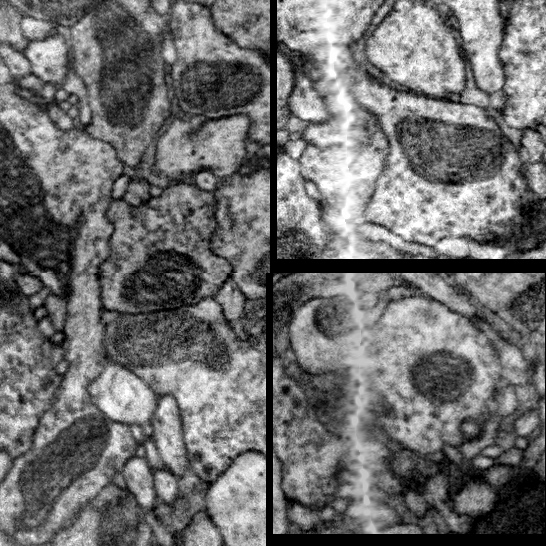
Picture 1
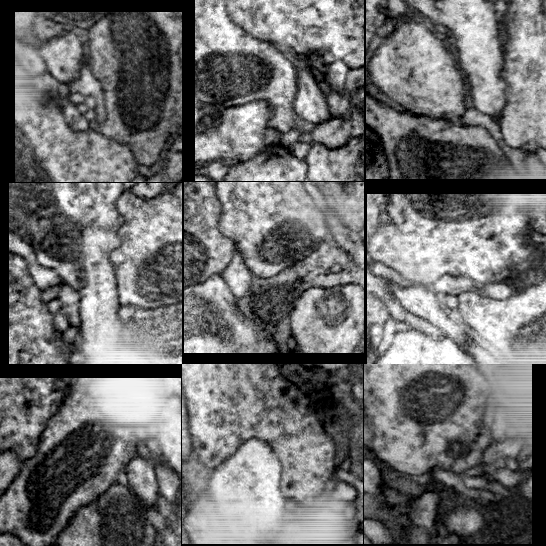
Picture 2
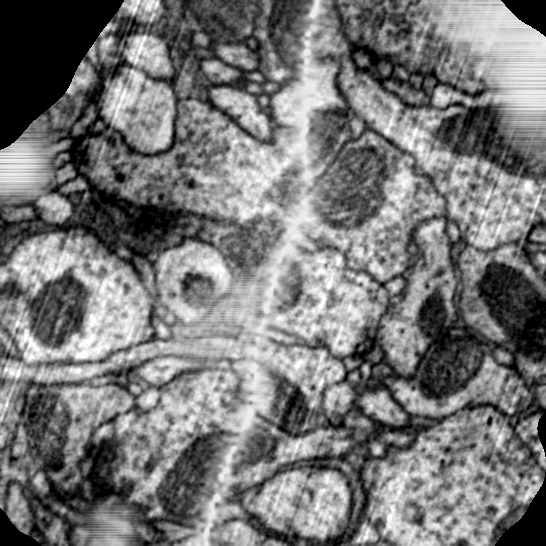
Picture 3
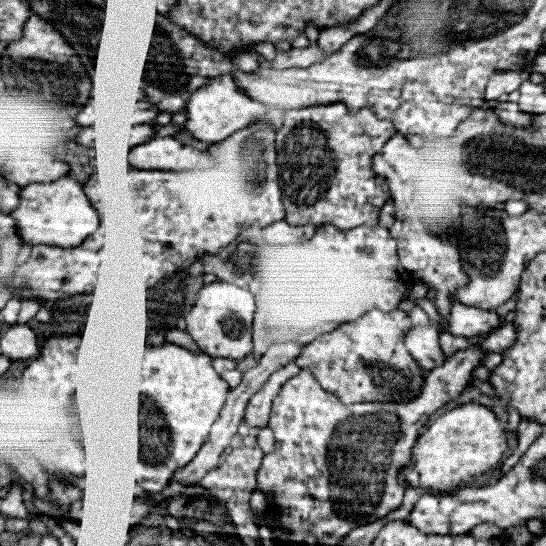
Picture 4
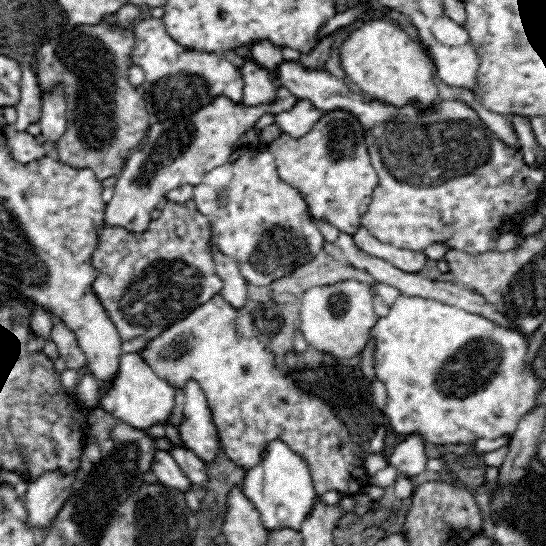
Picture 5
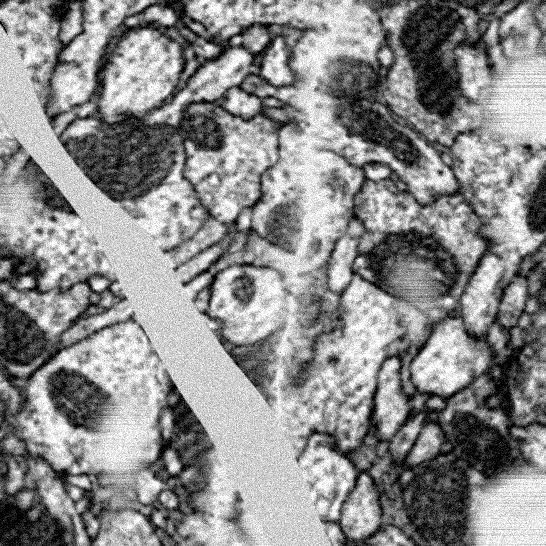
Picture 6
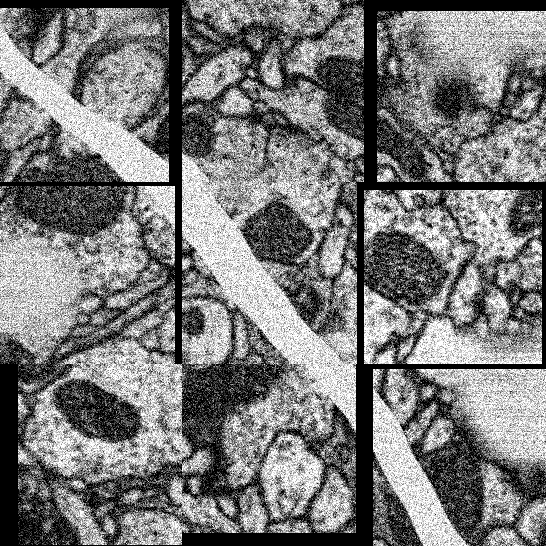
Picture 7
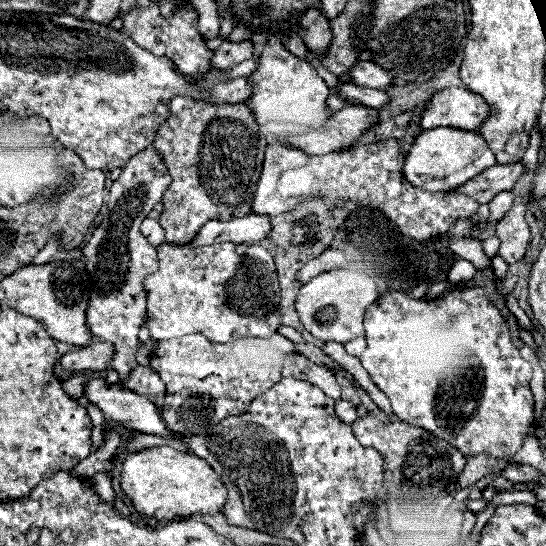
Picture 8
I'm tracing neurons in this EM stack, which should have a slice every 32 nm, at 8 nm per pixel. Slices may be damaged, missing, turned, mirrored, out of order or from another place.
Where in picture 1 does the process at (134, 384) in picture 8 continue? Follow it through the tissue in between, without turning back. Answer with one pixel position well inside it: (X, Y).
(328, 134)

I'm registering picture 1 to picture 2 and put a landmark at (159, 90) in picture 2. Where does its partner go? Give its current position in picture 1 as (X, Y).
(142, 88)

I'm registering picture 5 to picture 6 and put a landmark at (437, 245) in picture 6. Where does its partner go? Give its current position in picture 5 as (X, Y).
(134, 279)

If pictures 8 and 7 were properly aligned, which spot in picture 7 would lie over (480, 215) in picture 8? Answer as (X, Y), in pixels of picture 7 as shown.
(227, 484)

